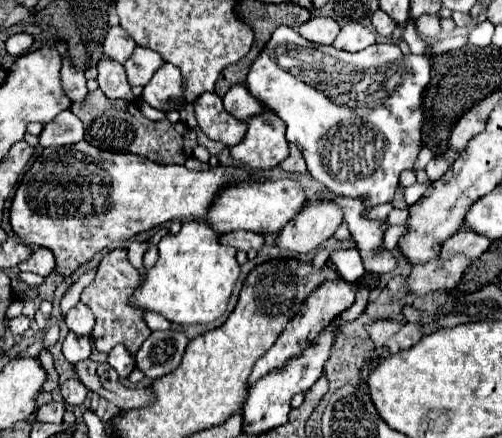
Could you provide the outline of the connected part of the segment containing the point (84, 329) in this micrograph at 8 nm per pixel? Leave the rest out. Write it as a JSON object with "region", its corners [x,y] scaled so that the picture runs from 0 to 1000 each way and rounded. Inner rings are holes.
{"region":[[[155,689],[135,717],[131,717],[131,744],[139,758],[155,767],[179,767],[187,753],[187,717],[179,712],[175,699]]]}

